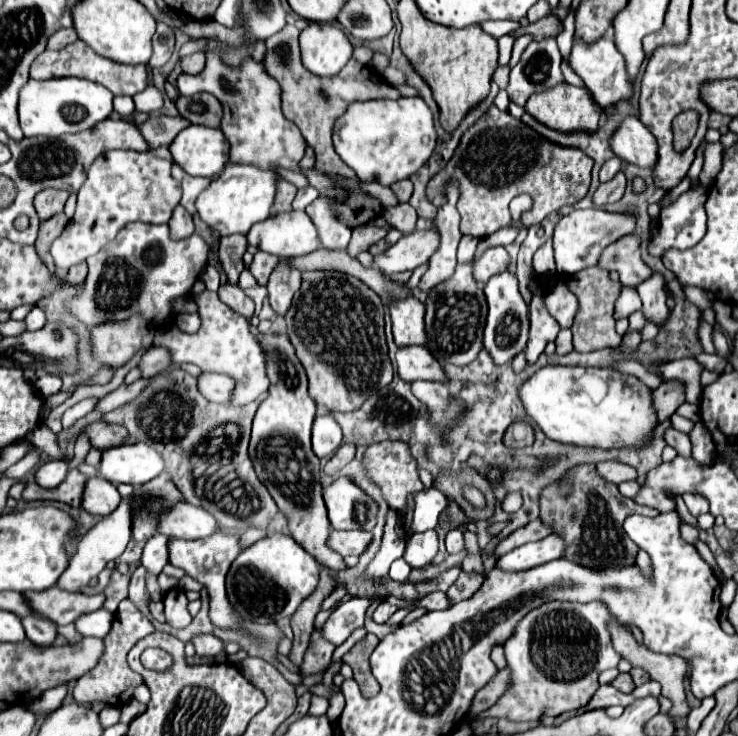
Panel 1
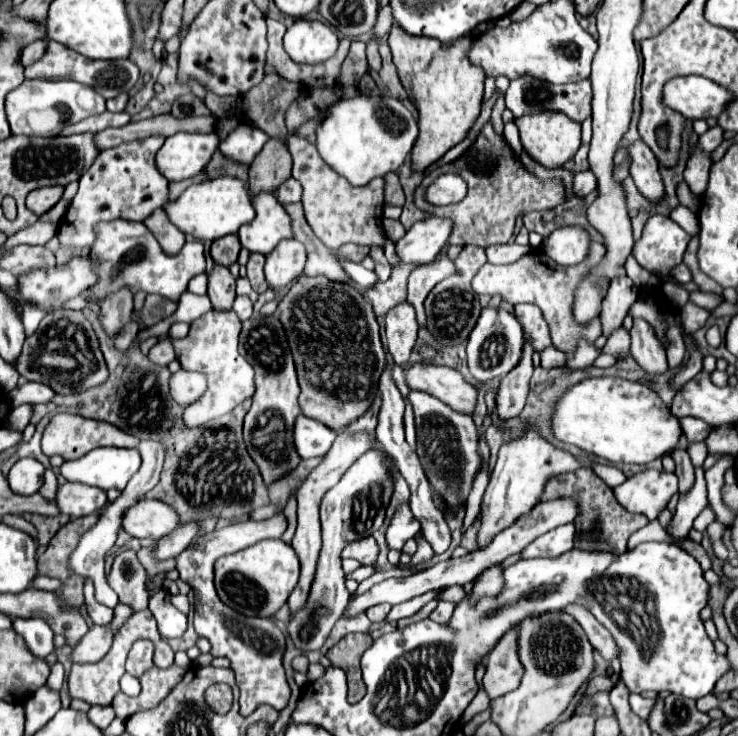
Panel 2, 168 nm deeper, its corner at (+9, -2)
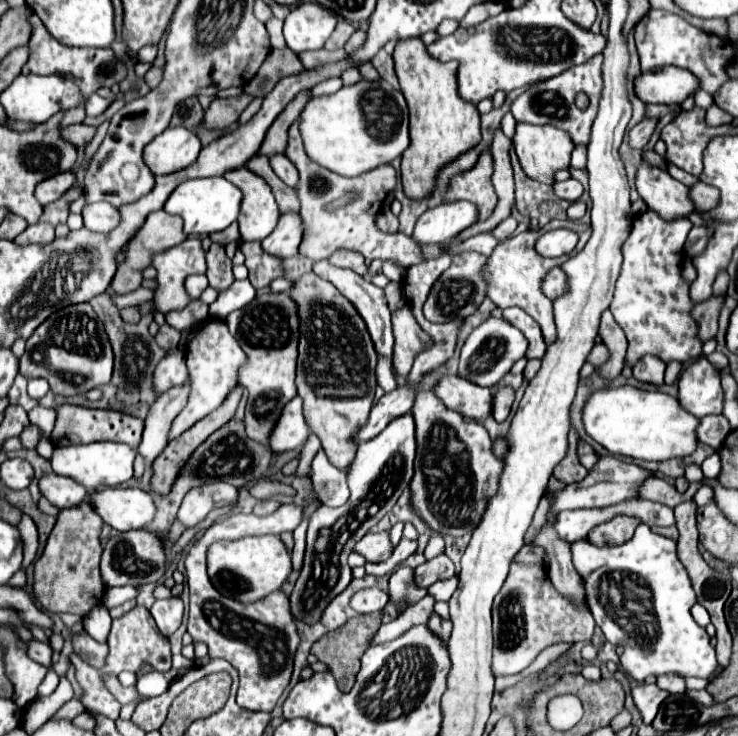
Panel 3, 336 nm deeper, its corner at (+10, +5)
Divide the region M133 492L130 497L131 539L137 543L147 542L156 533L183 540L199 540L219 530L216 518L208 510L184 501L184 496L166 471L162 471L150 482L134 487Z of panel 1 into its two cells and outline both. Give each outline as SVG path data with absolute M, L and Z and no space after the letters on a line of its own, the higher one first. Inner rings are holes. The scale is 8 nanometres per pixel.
M166 471L134 487L133 492L130 497L131 539L143 544L158 533L160 517L184 501L184 496Z
M182 501L160 517L159 534L183 540L199 540L219 530L218 522L208 510Z

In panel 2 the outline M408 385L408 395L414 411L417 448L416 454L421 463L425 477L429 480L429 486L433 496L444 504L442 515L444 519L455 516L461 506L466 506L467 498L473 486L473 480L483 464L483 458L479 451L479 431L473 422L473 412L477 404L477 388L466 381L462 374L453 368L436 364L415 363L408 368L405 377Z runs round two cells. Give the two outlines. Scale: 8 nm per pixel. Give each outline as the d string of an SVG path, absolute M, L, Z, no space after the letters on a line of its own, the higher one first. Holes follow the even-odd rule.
M415 363L408 368L405 384L409 390L427 392L448 404L453 411L473 415L477 404L477 388L453 368L436 364Z
M409 390L406 398L410 400L414 411L417 448L416 454L433 496L444 504L444 519L455 516L461 506L466 506L467 498L473 486L473 480L483 464L479 451L479 431L472 415L453 411L448 404L434 398L427 392Z

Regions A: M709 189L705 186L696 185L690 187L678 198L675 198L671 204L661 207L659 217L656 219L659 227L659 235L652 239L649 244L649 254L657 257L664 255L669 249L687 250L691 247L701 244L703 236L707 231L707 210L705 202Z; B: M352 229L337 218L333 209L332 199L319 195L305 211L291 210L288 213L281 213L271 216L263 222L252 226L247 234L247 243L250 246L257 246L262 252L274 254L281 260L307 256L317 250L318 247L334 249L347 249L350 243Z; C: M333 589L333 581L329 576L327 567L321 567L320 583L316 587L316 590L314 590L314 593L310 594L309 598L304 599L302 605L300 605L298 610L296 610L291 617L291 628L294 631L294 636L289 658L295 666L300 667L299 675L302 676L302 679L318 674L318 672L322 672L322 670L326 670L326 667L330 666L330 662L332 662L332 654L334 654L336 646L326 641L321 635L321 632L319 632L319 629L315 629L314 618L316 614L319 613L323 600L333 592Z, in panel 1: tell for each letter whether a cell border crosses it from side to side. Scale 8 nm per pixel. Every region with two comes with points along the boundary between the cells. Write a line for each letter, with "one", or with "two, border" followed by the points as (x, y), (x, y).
A: one
B: two, border (305, 211), (315, 225), (321, 246)
C: two, border (314, 628), (307, 648), (300, 667)

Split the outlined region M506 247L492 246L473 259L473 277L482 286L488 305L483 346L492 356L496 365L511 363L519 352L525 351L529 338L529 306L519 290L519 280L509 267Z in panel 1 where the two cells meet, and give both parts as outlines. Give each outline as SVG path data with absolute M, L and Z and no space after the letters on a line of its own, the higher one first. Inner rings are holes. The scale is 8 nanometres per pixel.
M492 246L473 259L473 277L482 285L489 280L491 275L500 273L509 267L509 255L506 247Z
M504 269L500 273L491 275L489 280L481 285L488 305L483 346L496 365L511 363L513 358L519 352L525 351L527 346L530 329L529 306L520 294L518 283L516 274Z

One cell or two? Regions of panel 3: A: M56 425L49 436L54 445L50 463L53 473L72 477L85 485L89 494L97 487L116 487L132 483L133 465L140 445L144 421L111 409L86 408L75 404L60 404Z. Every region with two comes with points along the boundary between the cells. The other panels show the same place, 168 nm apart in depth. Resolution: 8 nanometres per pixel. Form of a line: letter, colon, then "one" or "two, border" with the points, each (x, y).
A: two, border (55, 446), (112, 440), (129, 444), (136, 449)

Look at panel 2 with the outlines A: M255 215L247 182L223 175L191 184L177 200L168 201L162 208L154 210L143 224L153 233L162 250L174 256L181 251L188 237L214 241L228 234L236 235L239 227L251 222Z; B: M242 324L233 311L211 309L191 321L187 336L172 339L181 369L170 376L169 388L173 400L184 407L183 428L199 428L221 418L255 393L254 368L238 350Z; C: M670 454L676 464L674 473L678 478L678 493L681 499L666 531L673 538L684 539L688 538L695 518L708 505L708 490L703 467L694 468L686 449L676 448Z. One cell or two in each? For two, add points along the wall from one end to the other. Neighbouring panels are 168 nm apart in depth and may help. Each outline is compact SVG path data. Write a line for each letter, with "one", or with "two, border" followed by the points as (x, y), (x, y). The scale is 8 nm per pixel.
A: two, border (162, 206), (169, 219), (187, 237)
B: two, border (181, 368), (199, 371), (206, 377), (204, 392), (184, 407)
C: two, border (694, 468), (694, 482), (690, 489), (681, 496)

